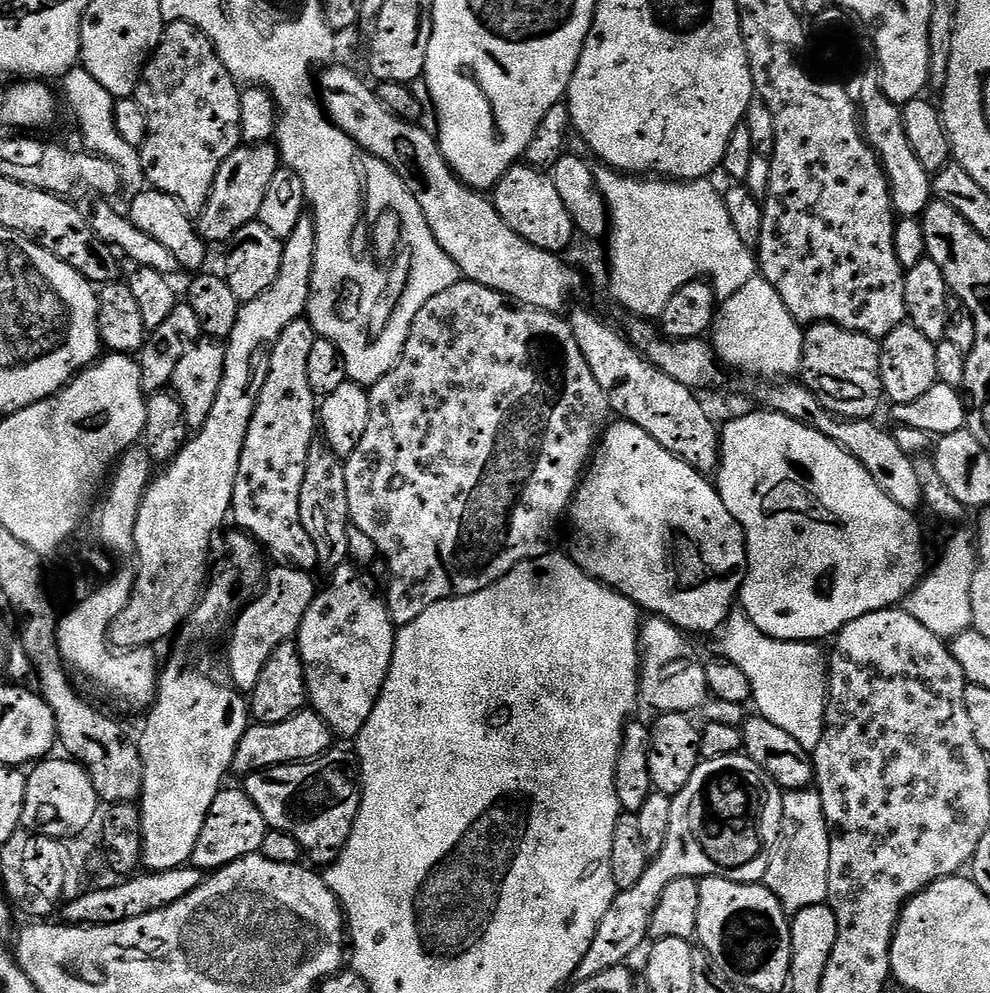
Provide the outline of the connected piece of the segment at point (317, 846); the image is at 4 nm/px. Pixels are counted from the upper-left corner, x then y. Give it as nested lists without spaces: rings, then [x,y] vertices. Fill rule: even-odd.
[[[339,746],[304,764],[283,764],[261,772],[252,772],[249,776],[243,777],[242,787],[254,802],[254,806],[258,806],[269,829],[290,834],[290,838],[300,843],[303,855],[313,860],[313,865],[327,866],[337,860],[350,838],[362,802],[360,761],[356,759],[355,751],[343,752]]]

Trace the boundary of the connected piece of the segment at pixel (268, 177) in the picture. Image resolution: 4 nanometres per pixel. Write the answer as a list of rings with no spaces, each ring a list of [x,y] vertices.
[[[275,143],[244,144],[235,148],[230,158],[222,162],[214,178],[212,196],[204,211],[199,213],[198,227],[201,238],[212,246],[227,245],[234,238],[234,234],[242,230],[242,226],[253,223],[262,210],[262,198],[266,198],[266,190],[281,167],[280,149]]]

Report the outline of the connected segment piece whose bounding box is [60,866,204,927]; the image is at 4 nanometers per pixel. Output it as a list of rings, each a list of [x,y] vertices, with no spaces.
[[[194,866],[141,874],[116,882],[120,884],[108,888],[81,893],[76,899],[63,905],[60,912],[63,921],[72,926],[85,927],[112,925],[128,921],[130,918],[138,918],[143,914],[153,913],[154,910],[164,909],[166,906],[180,901],[186,894],[192,893],[204,879],[203,871]]]

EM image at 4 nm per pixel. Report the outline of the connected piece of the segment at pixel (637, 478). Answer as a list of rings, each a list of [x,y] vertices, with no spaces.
[[[617,419],[604,429],[603,437],[580,481],[580,487],[576,489],[576,494],[572,497],[570,520],[571,516],[572,528],[576,533],[572,536],[570,555],[582,571],[607,584],[613,592],[625,596],[645,613],[661,616],[685,633],[719,633],[723,629],[734,608],[732,600],[734,604],[740,591],[742,570],[748,567],[748,545],[744,543],[744,532],[740,529],[740,524],[732,517],[730,510],[722,502],[715,483],[705,473],[696,472],[685,460],[679,460],[677,456],[670,454],[670,450],[662,450],[662,446],[658,446],[658,442],[654,442],[654,438],[646,434],[646,430],[634,426],[629,420]]]

